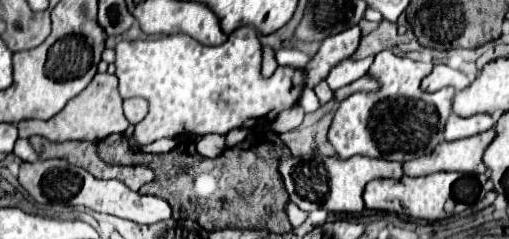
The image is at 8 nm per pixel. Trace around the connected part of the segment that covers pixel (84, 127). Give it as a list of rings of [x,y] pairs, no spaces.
[[[97,73],[93,77],[93,81],[77,95],[73,97],[65,109],[61,109],[61,113],[57,113],[55,117],[47,119],[47,121],[39,121],[39,119],[29,119],[29,121],[19,121],[17,123],[17,131],[21,139],[27,139],[31,135],[41,135],[49,141],[91,141],[91,143],[99,143],[101,139],[105,139],[111,133],[123,133],[125,131],[125,115],[123,115],[123,107],[121,107],[121,97],[117,91],[117,77],[115,75],[107,75],[107,73]]]

